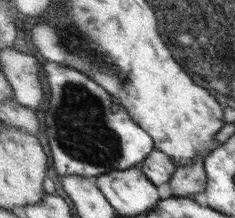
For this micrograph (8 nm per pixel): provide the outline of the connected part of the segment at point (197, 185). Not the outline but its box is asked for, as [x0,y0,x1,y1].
[168,157,206,197]

